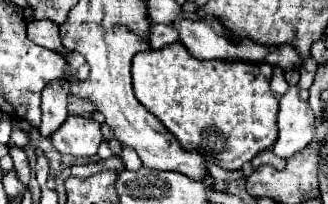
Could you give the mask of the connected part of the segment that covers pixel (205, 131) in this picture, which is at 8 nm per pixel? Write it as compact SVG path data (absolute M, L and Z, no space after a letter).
M180 43L162 47L160 51L148 49L132 61L132 85L136 99L162 121L162 125L178 139L188 151L200 151L206 159L222 169L236 171L254 155L266 151L276 141L276 113L278 97L270 91L272 65L270 63L238 63L238 61L200 61Z

